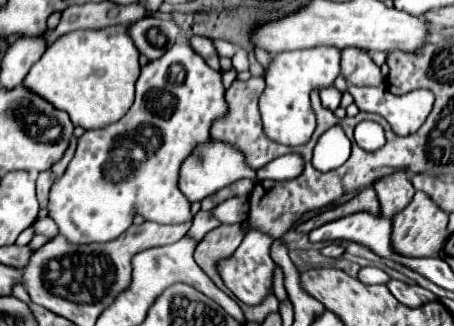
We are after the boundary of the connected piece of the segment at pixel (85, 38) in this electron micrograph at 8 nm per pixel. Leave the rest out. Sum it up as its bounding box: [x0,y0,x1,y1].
[23,25,139,129]

